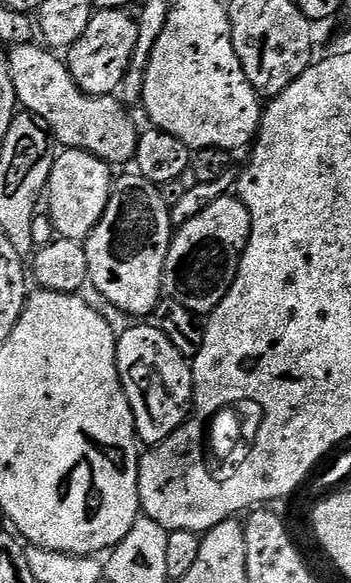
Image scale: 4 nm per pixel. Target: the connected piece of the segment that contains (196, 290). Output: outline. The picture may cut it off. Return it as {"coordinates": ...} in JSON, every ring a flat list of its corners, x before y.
{"coordinates":[[238,197,218,198,209,204,201,216,193,216,174,231,163,273,166,293,194,314,211,315,233,288,250,235,251,213]]}

